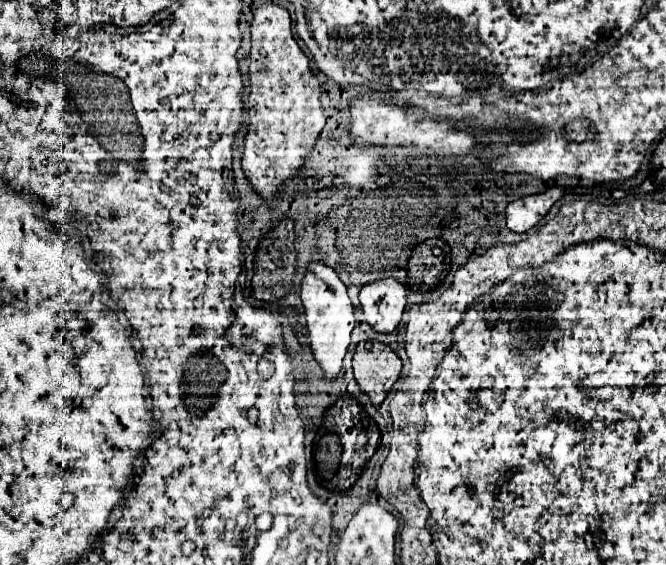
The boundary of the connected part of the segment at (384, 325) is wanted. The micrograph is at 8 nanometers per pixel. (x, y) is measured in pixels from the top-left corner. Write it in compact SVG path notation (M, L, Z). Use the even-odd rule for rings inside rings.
M384 278L364 284L360 290L360 306L364 320L376 332L392 332L404 314L410 288L396 278Z

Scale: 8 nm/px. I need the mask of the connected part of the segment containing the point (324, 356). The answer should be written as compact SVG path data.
M310 262L304 270L304 278L300 284L302 294L302 306L306 312L306 324L310 334L310 346L314 352L314 358L326 372L326 378L336 378L342 368L344 354L350 344L350 332L356 324L354 318L354 306L348 296L346 284L340 280L338 272L324 262Z

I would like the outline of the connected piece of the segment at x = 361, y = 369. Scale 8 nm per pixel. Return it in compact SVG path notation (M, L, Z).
M370 340L370 342L360 342L356 346L352 364L354 364L356 382L378 408L386 398L386 394L390 392L392 384L400 378L402 360L388 344Z

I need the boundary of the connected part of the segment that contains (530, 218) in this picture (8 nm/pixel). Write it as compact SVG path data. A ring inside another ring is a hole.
M558 186L549 187L542 194L524 196L506 206L506 224L512 232L526 232L552 208L552 204L565 194L566 190Z

